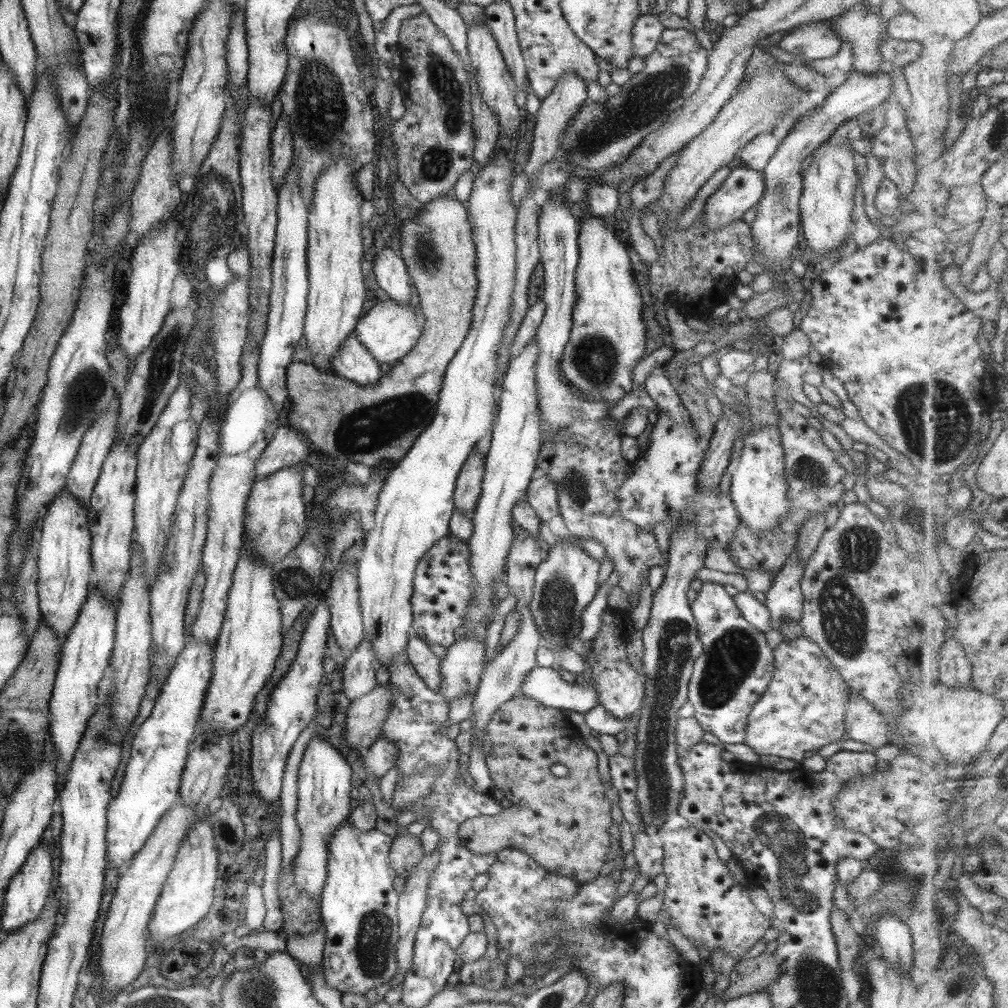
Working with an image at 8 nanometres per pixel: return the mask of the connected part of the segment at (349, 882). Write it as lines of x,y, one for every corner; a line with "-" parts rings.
347,818
325,840
327,876
320,894
319,916
325,940
321,971
325,985
345,994
365,994
393,978
397,942
396,902
393,872
388,864
392,838
376,828
359,832

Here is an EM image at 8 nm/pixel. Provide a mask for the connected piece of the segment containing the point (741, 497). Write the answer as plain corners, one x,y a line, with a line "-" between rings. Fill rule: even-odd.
765,426
759,430
749,430
743,438
743,447
736,469
730,474
729,499
738,512
738,518
745,522
751,532
765,532
779,524
781,516
787,512
787,483
783,476
783,448
777,426

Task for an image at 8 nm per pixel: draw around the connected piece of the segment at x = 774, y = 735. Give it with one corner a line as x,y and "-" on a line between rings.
795,638
786,642
782,640
772,650
772,655
774,658
773,676
765,692
749,712
747,726
745,726
746,738
743,738
743,743
757,755
789,758
801,764
804,752
817,751
825,744
839,741
841,735
845,733
843,718
848,700
848,686
823,651
807,638

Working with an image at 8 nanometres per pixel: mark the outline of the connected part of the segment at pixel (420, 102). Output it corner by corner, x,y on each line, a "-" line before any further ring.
414,14
409,19
403,19
401,21
401,27
399,27
398,34
398,52
400,53
401,60
401,76
396,77
396,85
399,87
399,91
402,94
403,106
405,107
405,113
399,120
392,120
390,127
391,137
393,138
393,146
395,147
395,159
397,159
397,172
396,176
399,182
407,188
409,193
415,200
421,203
429,202
433,200
435,196
452,192
453,185
457,182
457,178
467,171
469,168
474,168
473,150
474,150
474,137
473,129
471,129
473,116
470,108
471,90
468,84
469,76
465,71
465,67
459,58
459,55
453,51
451,43
447,40
447,37
441,33
437,27
424,15

